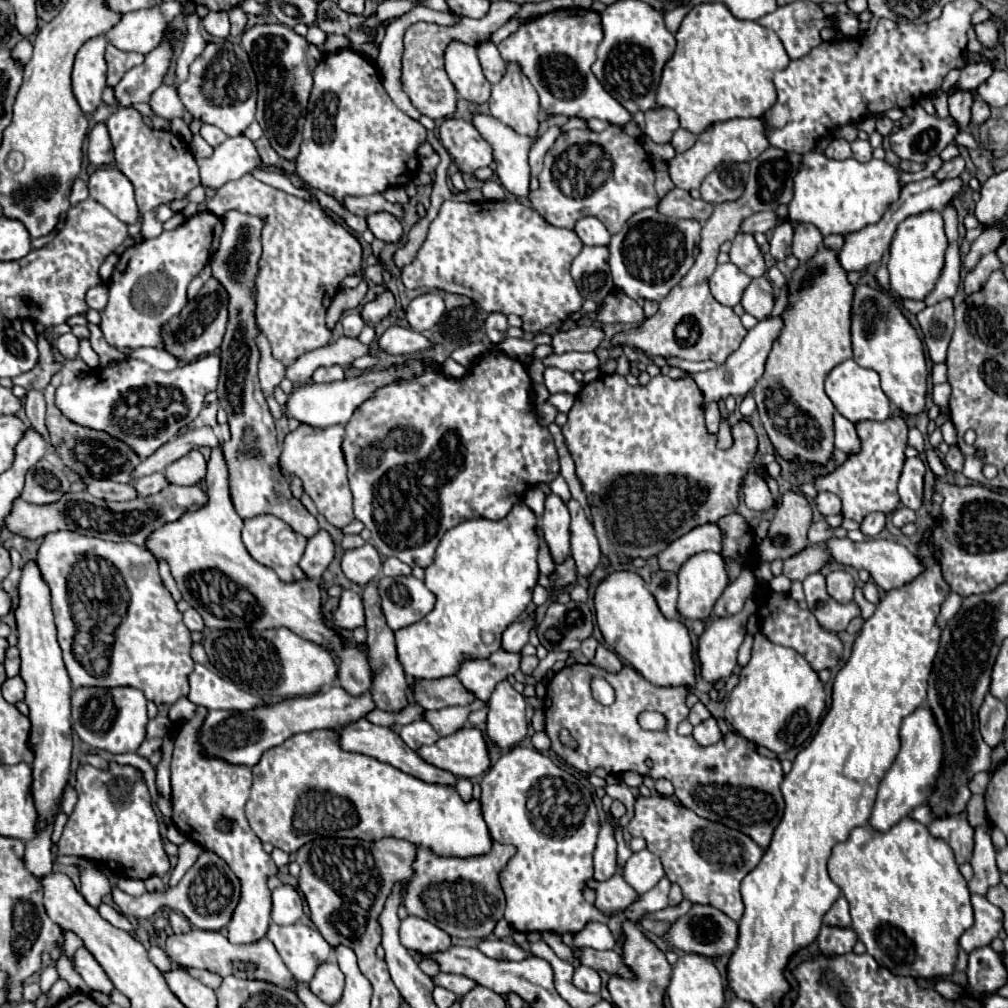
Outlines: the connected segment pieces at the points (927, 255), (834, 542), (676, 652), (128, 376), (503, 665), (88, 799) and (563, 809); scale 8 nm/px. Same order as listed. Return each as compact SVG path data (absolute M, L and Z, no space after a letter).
M925 211L921 215L907 217L899 223L895 237L891 241L887 269L891 275L891 289L901 299L925 299L935 287L947 249L947 237L943 233L943 217L937 211Z
M831 537L829 541L825 541L825 551L831 557L831 561L835 561L835 563L855 567L859 571L861 569L869 571L873 581L879 587L883 587L885 591L889 591L893 587L901 587L907 581L913 581L913 577L917 577L923 571L921 563L917 561L917 557L913 553L909 553L903 545L889 541L889 539L869 539L869 541L863 541L863 543L855 543L849 537L843 537L843 539Z
M613 571L595 591L595 617L597 625L611 645L611 649L629 661L649 683L659 687L695 687L695 661L693 661L693 643L689 629L675 619L665 619L659 611L655 597L645 587L643 579L633 571Z
M215 353L179 365L173 371L159 371L145 361L127 357L117 365L89 371L87 375L61 385L55 403L71 421L97 431L107 431L145 459L199 415L203 399L209 391L215 391L217 379L219 355Z
M499 649L485 661L465 661L459 669L459 681L463 687L473 693L477 699L487 701L495 685L521 667L521 653L509 653Z
M85 763L77 771L75 789L77 789L79 799L57 843L59 855L75 855L75 857L93 861L99 867L107 867L117 877L129 877L129 879L149 879L153 875L165 877L169 873L171 863L161 845L159 819L153 811L153 803L151 803L151 795L145 785L145 779L137 769L129 765L109 763L109 771L101 771Z
M513 747L505 753L481 781L483 819L497 843L511 843L517 847L515 857L501 873L501 885L507 899L505 919L515 931L551 931L551 933L579 933L587 923L607 923L613 915L601 913L595 905L583 899L583 883L593 875L593 851L601 827L599 814L591 791L569 771L559 769L549 757L533 747Z

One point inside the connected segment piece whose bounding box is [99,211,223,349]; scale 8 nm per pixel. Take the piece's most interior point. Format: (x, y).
(149, 284)

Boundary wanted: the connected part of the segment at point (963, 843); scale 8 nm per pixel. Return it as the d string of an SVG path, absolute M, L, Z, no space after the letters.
M955 813L945 817L935 817L929 825L929 831L933 837L945 839L953 853L957 863L969 863L973 855L973 827L967 821L967 813Z

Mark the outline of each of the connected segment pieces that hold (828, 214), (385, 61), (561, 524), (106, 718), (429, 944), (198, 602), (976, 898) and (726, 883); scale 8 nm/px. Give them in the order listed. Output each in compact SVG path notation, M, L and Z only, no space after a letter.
M811 151L811 163L807 157L793 177L793 199L789 207L789 221L813 223L823 237L831 233L849 235L865 225L877 223L885 209L899 197L899 173L885 161L871 159L859 163L855 159L829 159L823 153Z
M421 7L421 9L411 9L409 13L403 13L393 23L389 23L387 29L385 29L385 37L381 41L381 53L379 53L379 59L377 59L377 69L381 73L381 81L383 81L383 87L387 89L389 97L397 103L397 107L401 111L409 113L409 117L413 117L413 119L419 119L421 113L411 105L409 97L401 91L401 81L399 81L405 29L419 21L449 26L457 23L459 19L460 17L451 13L445 14L444 12Z
M549 493L545 499L545 513L541 517L541 529L545 535L545 541L549 545L549 551L553 555L553 561L563 561L569 551L569 509L565 505L565 501L555 495Z
M115 687L115 689L75 689L71 695L73 705L73 729L93 749L109 753L135 753L145 739L147 725L147 699L139 689Z
M405 917L401 921L401 945L417 951L417 953L433 953L433 951L441 951L441 949L449 949L451 945L451 937L437 929L433 923L419 919L419 917Z
M221 447L211 451L211 461L207 465L207 503L197 509L183 513L177 521L165 523L159 529L155 529L147 541L145 547L155 555L155 559L165 559L169 563L171 575L183 595L183 599L203 617L205 625L209 629L243 629L243 627L255 627L255 629L271 629L271 627L287 627L293 633L297 633L303 639L309 639L317 645L323 645L327 649L335 649L341 659L341 679L339 685L353 697L359 697L371 689L371 669L365 657L365 645L343 645L339 639L339 633L325 625L321 619L321 589L317 581L295 581L295 583L281 583L277 573L273 569L257 563L241 543L241 529L243 519L235 513L233 503L229 499L229 485L227 485L227 469L225 459L221 457Z
M973 893L971 903L975 911L975 923L959 939L959 945L963 947L965 953L989 945L997 937L999 929L1003 927L1003 911L993 903L989 903L985 895Z
M639 795L627 829L633 837L643 837L647 841L647 849L661 857L665 877L683 889L685 899L699 905L713 905L733 921L743 917L739 883L763 857L763 849L751 837L699 817L695 811L665 795Z

